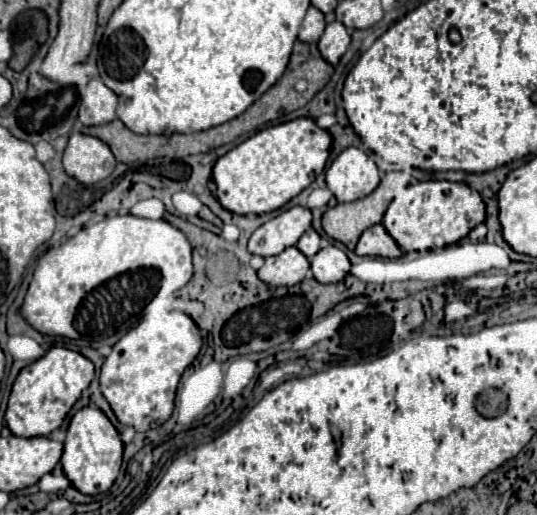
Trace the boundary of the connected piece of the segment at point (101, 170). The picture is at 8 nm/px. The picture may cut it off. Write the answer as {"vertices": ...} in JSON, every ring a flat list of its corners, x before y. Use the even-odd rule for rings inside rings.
{"vertices":[[73,133,69,137,65,155,63,155,63,167,69,177,77,179,79,183,93,185,101,179,107,179,117,161,111,153,111,149,97,137]]}

